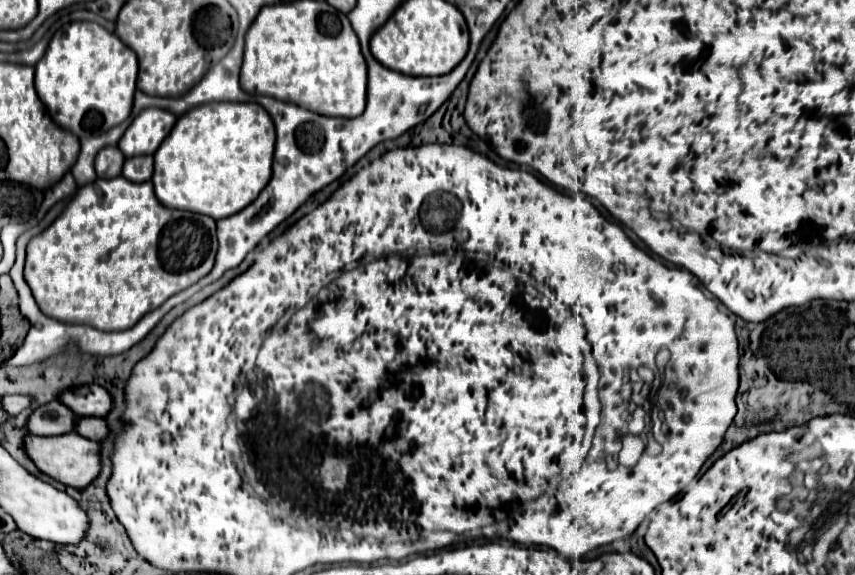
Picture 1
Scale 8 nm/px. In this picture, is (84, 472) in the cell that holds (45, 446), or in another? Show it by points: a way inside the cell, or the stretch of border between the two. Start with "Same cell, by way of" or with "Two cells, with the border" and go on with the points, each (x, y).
Same cell, by way of (84, 470)

